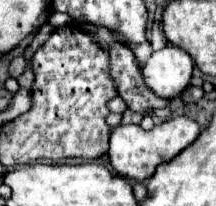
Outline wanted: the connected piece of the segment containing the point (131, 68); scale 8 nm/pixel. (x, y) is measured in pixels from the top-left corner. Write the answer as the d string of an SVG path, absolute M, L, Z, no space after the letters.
M115 44L115 48L109 52L111 52L111 78L119 90L119 96L133 112L149 112L169 106L171 100L157 96L143 82L139 64L129 48Z

